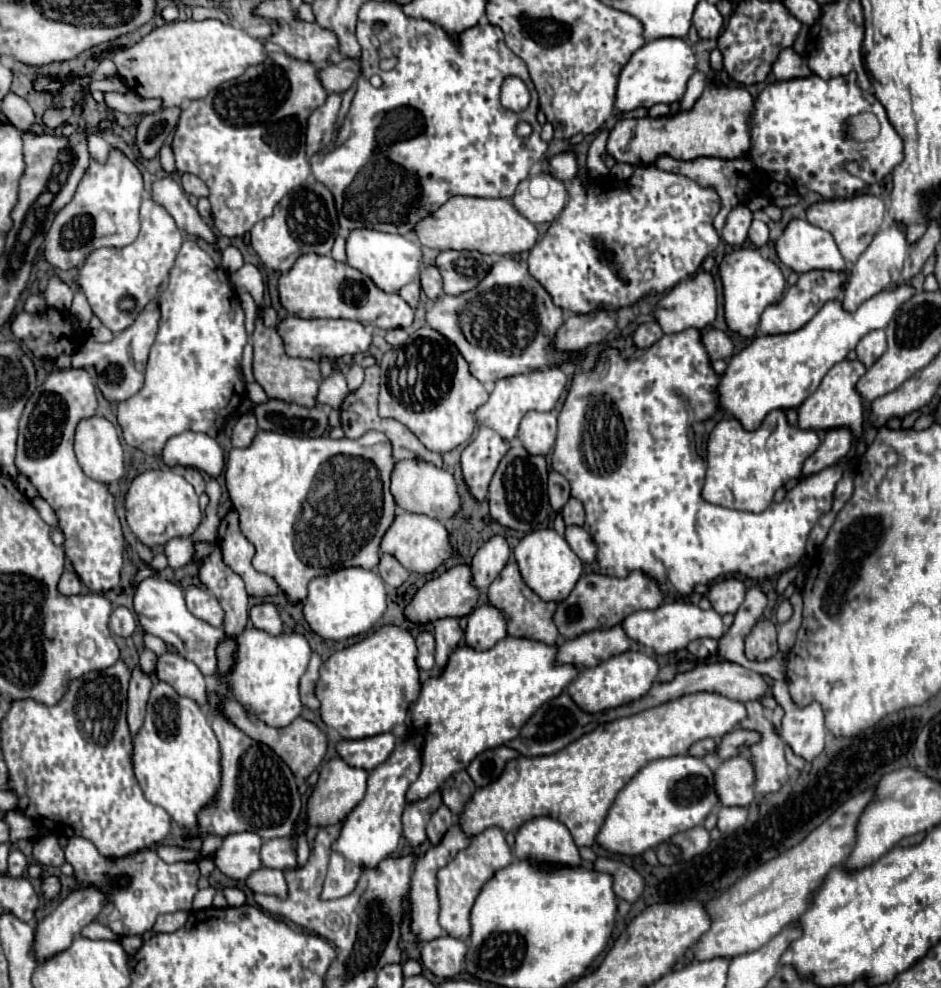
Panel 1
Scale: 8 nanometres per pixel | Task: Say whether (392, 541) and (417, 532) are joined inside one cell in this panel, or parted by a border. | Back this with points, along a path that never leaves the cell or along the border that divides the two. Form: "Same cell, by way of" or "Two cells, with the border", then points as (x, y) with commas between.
Same cell, by way of (404, 532)

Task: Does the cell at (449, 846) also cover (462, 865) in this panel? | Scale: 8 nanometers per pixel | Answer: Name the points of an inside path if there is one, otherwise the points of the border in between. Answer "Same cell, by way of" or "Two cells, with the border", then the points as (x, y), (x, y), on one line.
Two cells, with the border (445, 934), (438, 921), (440, 912), (437, 887), (438, 871), (449, 862), (452, 862), (460, 850), (464, 850), (470, 844), (470, 837)

